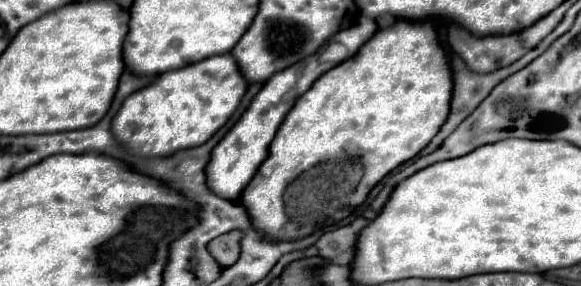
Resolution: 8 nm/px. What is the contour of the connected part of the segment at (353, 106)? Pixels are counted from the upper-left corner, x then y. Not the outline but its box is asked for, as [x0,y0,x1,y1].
[239,20,451,242]

